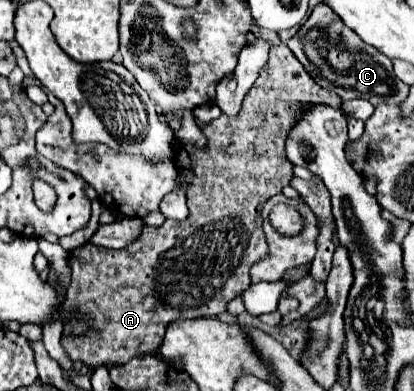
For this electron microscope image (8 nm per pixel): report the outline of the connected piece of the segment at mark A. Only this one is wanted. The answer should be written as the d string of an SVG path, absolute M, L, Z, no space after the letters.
M285 45L271 47L269 61L263 71L259 71L259 77L245 95L239 115L223 115L203 127L207 149L199 151L189 143L181 143L177 151L175 167L183 179L181 187L187 193L187 205L193 207L189 217L185 221L165 221L161 227L143 227L141 235L123 249L101 249L85 243L69 251L71 283L65 295L65 305L75 305L89 317L93 315L95 323L95 333L89 333L87 337L63 337L63 349L73 363L81 361L95 371L101 365L107 369L119 367L139 355L157 355L167 325L185 319L183 311L189 309L181 303L177 305L177 301L193 301L195 319L225 313L227 303L251 285L251 265L267 255L259 209L269 197L281 193L281 189L293 179L293 163L285 157L285 139L291 123L295 123L297 113L315 103L335 109L341 107L341 99L335 93L315 85L311 75Z

